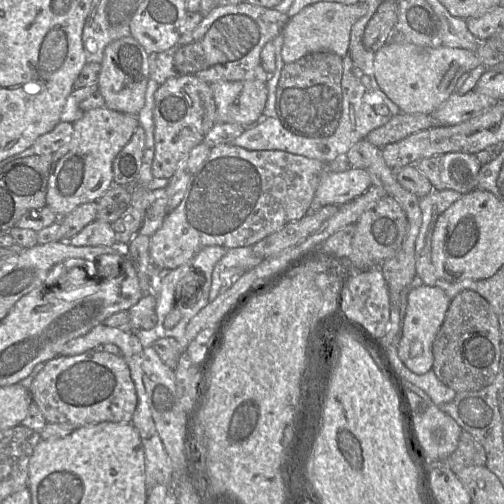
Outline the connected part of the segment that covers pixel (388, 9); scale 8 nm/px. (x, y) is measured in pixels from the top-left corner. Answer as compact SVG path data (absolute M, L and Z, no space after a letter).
M383 1L366 26L362 38L364 47L376 52L387 44L397 20L397 2Z

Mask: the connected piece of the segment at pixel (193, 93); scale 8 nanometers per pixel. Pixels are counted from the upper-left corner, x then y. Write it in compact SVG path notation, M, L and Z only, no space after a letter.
M193 76L167 79L155 92L153 120L155 154L152 174L155 178L171 179L183 159L204 141L206 134L217 123L211 85Z

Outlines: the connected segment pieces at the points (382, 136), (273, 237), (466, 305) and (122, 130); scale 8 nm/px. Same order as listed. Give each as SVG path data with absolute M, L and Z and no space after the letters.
M401 113L391 117L383 126L370 132L365 139L372 145L383 148L414 133L438 125L431 115L423 113Z
M324 205L315 212L307 214L299 220L292 221L280 230L268 235L252 245L253 251L263 259L302 242L314 233L321 224L332 217L340 205Z
M474 290L459 292L450 302L432 344L432 371L455 392L478 391L490 385L500 363L500 325L489 302Z
M105 106L84 112L83 117L73 123L73 134L67 143L53 153L47 184L46 206L50 207L60 217L66 216L84 203L96 202L101 198L114 183L113 160L130 141L138 126L137 116L120 113Z

